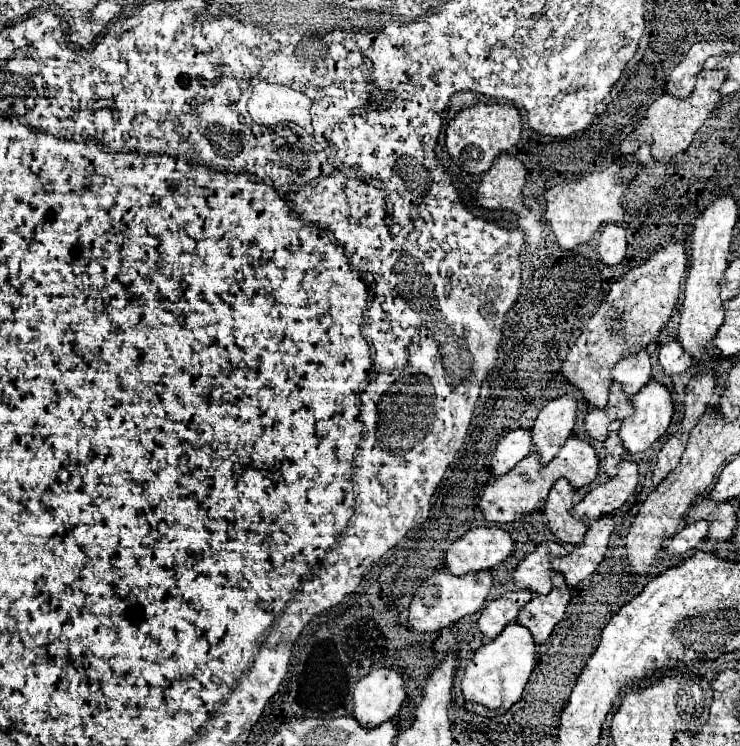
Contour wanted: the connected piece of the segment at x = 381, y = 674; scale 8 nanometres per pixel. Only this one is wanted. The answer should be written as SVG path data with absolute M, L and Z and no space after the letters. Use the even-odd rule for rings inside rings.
M378 668L354 686L352 716L362 728L376 728L394 718L406 698L404 680L396 670Z

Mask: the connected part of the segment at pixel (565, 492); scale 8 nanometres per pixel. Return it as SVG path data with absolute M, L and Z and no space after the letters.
M558 480L552 486L544 508L550 532L564 544L582 544L584 532L586 532L586 524L570 516L574 494L576 490L568 484L568 480Z

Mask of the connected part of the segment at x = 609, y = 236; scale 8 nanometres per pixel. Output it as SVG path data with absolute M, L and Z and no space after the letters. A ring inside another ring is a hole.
M606 224L600 232L600 256L606 266L620 264L626 256L626 232L622 226Z

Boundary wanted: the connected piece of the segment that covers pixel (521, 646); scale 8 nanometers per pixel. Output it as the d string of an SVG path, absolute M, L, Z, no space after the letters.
M516 622L508 624L498 638L494 638L486 646L480 646L480 652L476 652L468 662L462 678L464 708L470 714L484 718L494 718L496 714L508 712L510 706L520 700L534 666L536 666L536 644L530 632Z

